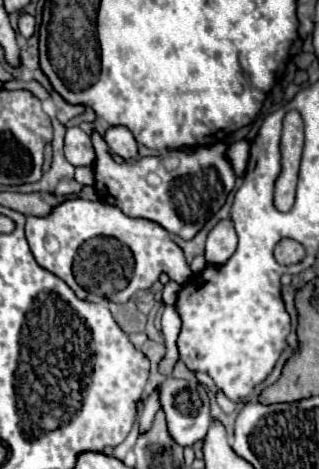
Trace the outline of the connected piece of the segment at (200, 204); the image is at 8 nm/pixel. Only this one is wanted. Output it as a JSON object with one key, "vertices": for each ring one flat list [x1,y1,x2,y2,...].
{"vertices":[[92,134,92,142,96,150,94,188,98,198,104,204,118,206,126,216,152,220,182,240,192,240,204,228,204,224,224,206,236,182,234,168,226,158,228,144,224,142,214,146,200,146,192,152,182,150,182,154,176,152,168,156,146,156,136,162,122,164,116,164,110,158,108,146,100,134]]}

